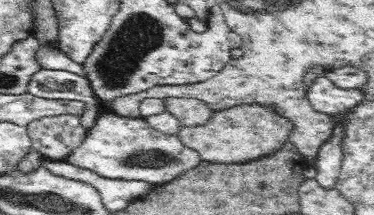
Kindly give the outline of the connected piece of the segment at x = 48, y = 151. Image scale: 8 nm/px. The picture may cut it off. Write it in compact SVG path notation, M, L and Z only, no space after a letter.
M63 113L60 116L44 117L27 126L31 147L44 158L65 160L72 149L76 149L87 135L80 125L80 116Z

